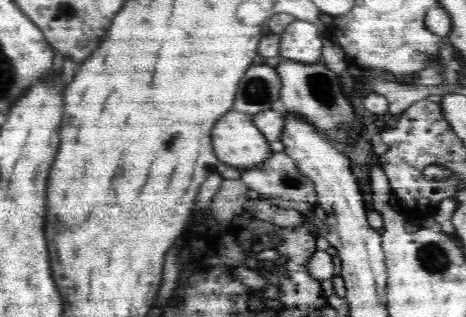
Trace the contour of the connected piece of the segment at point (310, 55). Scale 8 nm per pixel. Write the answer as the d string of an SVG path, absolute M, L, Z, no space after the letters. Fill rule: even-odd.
M296 19L281 36L280 55L288 60L316 64L321 62L322 33L315 24Z

